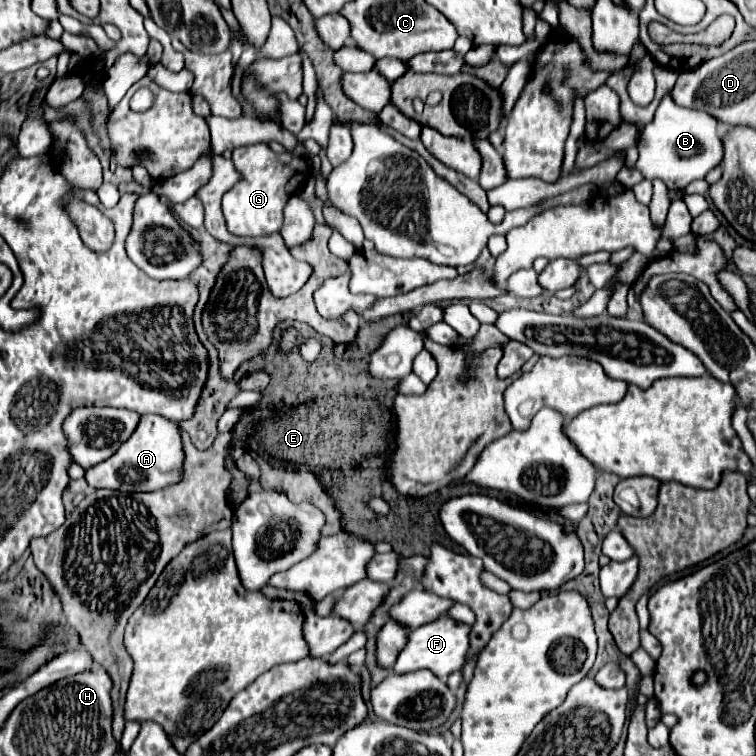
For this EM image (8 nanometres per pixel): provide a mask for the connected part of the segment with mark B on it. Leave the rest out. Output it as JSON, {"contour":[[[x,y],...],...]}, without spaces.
{"contour":[[[665,94],[655,110],[655,118],[641,130],[637,142],[639,160],[637,170],[647,180],[663,180],[669,190],[685,190],[693,180],[705,178],[707,172],[723,160],[723,144],[717,132],[717,120],[705,112],[681,108]]]}

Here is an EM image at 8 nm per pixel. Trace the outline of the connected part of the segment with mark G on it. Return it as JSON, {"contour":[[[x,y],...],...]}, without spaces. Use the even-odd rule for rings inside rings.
{"contour":[[[265,143],[241,146],[232,151],[239,182],[223,196],[225,226],[233,236],[269,236],[281,226],[281,208],[309,176],[309,164],[295,154],[275,154]]]}

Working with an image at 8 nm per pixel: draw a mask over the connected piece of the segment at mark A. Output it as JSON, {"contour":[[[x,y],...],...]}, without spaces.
{"contour":[[[143,414],[133,434],[119,446],[113,458],[107,458],[85,472],[85,480],[93,488],[109,488],[121,492],[149,492],[179,480],[183,460],[181,434],[177,424],[155,414]]]}

